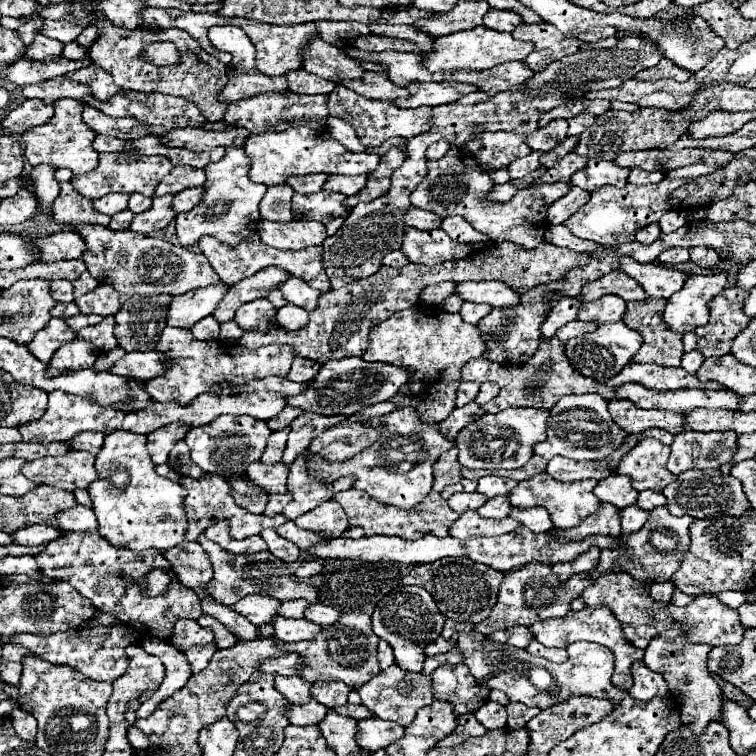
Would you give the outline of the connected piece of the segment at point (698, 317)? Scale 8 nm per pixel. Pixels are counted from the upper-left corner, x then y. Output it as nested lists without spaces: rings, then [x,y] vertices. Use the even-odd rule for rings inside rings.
[[[727,272],[717,274],[689,274],[685,284],[675,296],[667,300],[663,320],[675,332],[687,332],[709,322],[709,302],[725,288]]]

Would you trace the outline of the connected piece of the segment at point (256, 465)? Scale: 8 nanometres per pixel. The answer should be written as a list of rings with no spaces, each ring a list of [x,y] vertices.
[[[255,460],[249,464],[247,472],[245,472],[251,480],[255,480],[255,484],[263,484],[263,488],[267,488],[269,494],[285,494],[287,492],[287,474],[289,468],[283,462],[277,464],[263,464],[261,460]]]

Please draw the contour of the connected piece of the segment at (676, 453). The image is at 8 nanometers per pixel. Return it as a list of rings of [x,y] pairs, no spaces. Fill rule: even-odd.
[[[681,432],[671,444],[667,468],[673,474],[685,470],[711,470],[731,464],[737,450],[735,432]]]

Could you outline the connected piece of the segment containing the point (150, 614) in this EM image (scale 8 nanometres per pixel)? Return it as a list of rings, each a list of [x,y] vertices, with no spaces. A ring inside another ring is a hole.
[[[67,532],[61,538],[49,542],[45,550],[35,556],[35,560],[43,574],[47,574],[49,578],[67,580],[85,598],[89,598],[97,610],[115,614],[119,620],[123,620],[125,624],[133,626],[135,630],[147,636],[167,640],[177,620],[199,618],[203,614],[199,608],[199,596],[195,596],[191,588],[185,588],[177,580],[175,572],[171,570],[171,564],[155,548],[135,552],[125,546],[109,544],[109,540],[97,532],[87,532],[87,534]],[[151,568],[161,568],[169,574],[171,584],[167,586],[165,594],[159,594],[159,596],[145,594],[147,574],[151,572]]]

